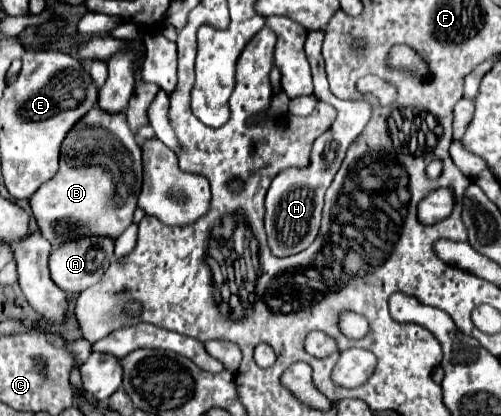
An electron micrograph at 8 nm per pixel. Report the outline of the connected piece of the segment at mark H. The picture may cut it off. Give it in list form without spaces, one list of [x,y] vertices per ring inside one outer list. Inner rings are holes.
[[[309,32],[307,42],[305,42],[305,52],[307,60],[311,64],[314,94],[323,102],[333,106],[337,110],[337,120],[327,132],[327,138],[317,138],[311,148],[311,162],[305,168],[291,166],[281,170],[267,192],[265,198],[265,230],[267,230],[267,240],[269,248],[275,256],[291,256],[301,250],[305,250],[319,232],[319,222],[321,222],[321,210],[323,210],[323,196],[325,190],[329,188],[335,172],[339,170],[347,146],[361,134],[363,128],[369,122],[372,107],[365,100],[344,101],[335,97],[329,88],[323,56],[321,56],[321,44],[323,44],[323,32]]]

